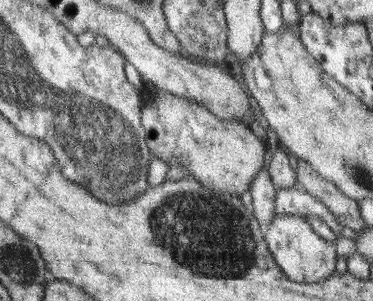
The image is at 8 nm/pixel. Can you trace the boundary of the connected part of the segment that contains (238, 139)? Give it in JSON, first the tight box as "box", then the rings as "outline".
{"box":[142,83,266,196],"outline":[[[146,83],[144,89],[148,95],[142,95],[142,118],[154,155],[162,157],[166,164],[184,165],[189,177],[202,181],[209,189],[230,192],[232,196],[242,196],[251,190],[266,160],[263,136],[240,120],[222,120],[205,105],[192,99],[167,93],[151,83]]]}

